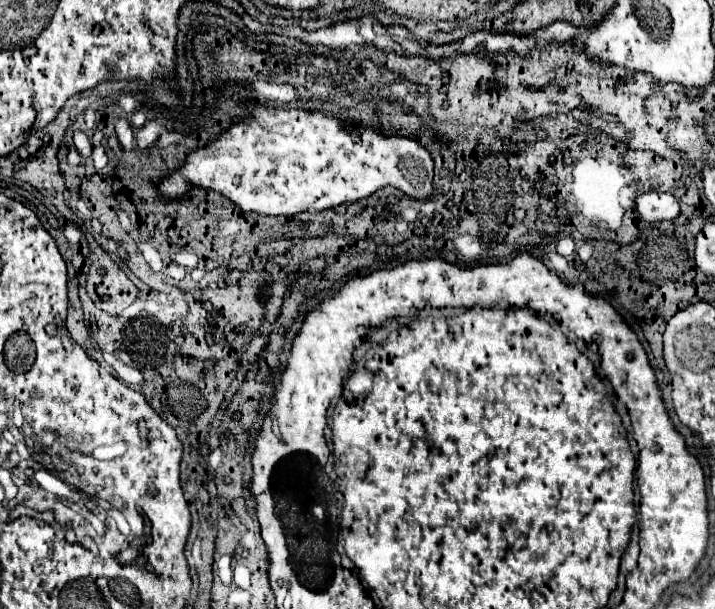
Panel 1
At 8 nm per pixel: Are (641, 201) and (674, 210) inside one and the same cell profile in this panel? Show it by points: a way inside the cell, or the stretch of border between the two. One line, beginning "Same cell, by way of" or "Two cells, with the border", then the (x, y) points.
Same cell, by way of (646, 200)

